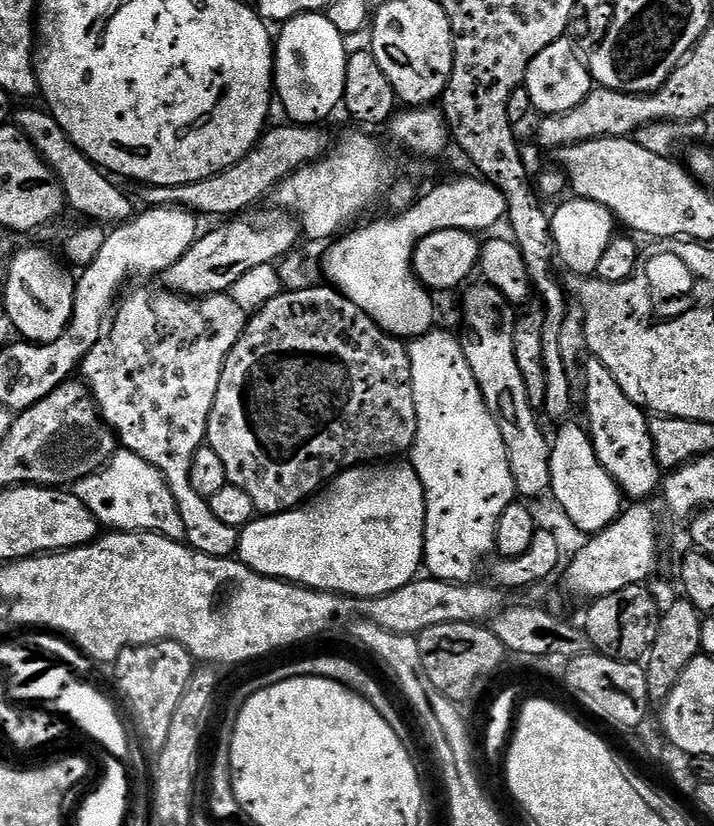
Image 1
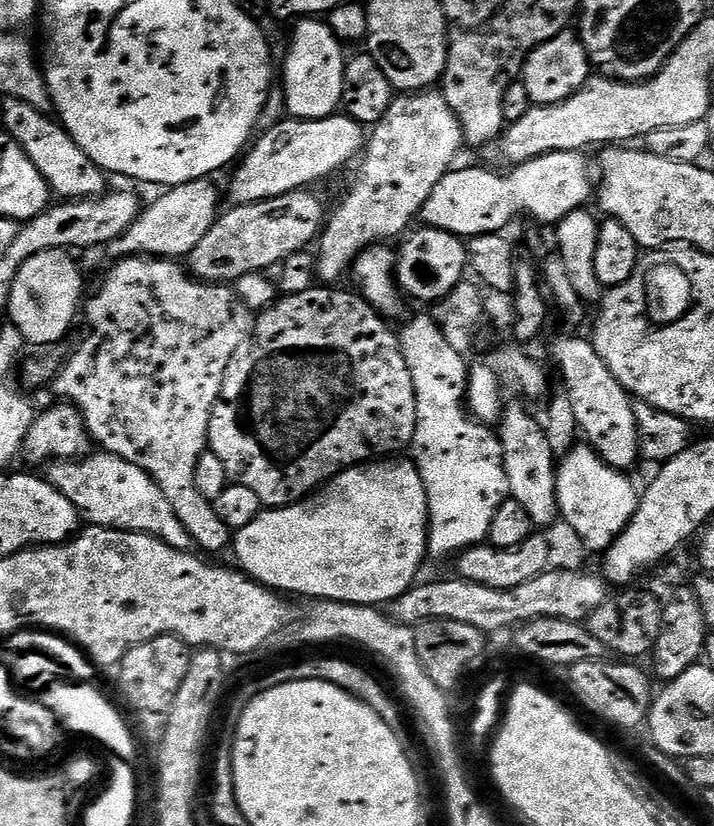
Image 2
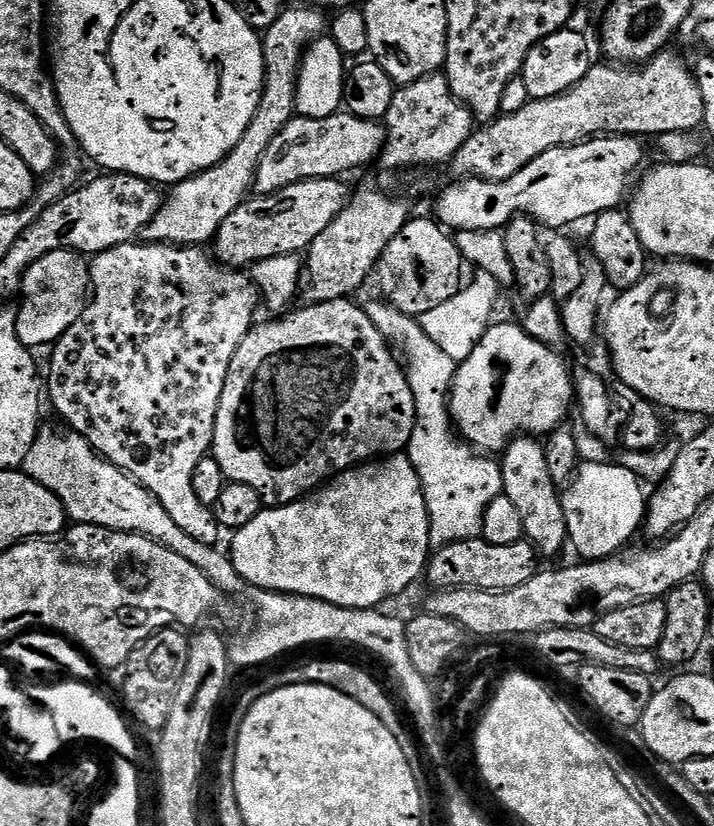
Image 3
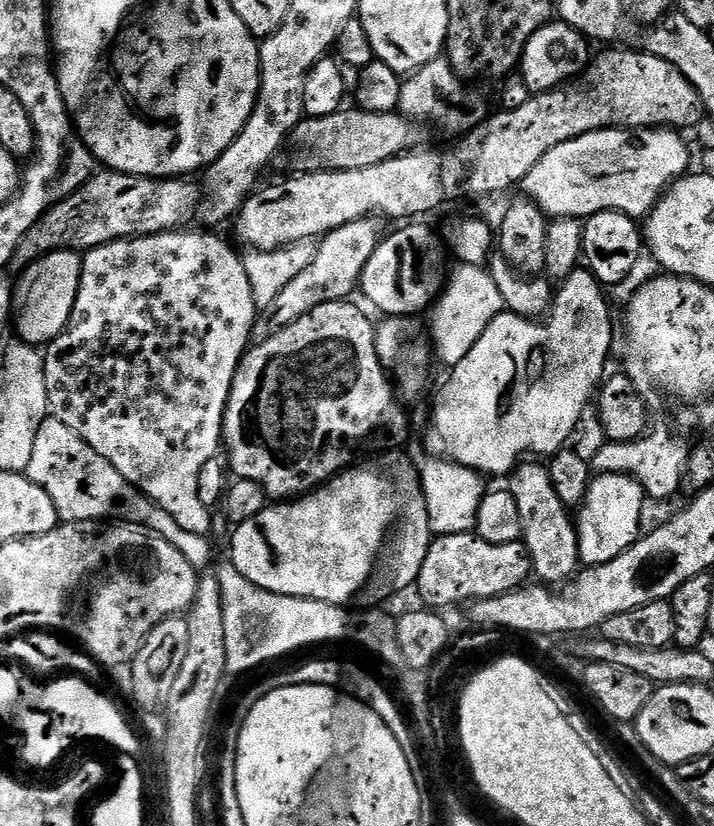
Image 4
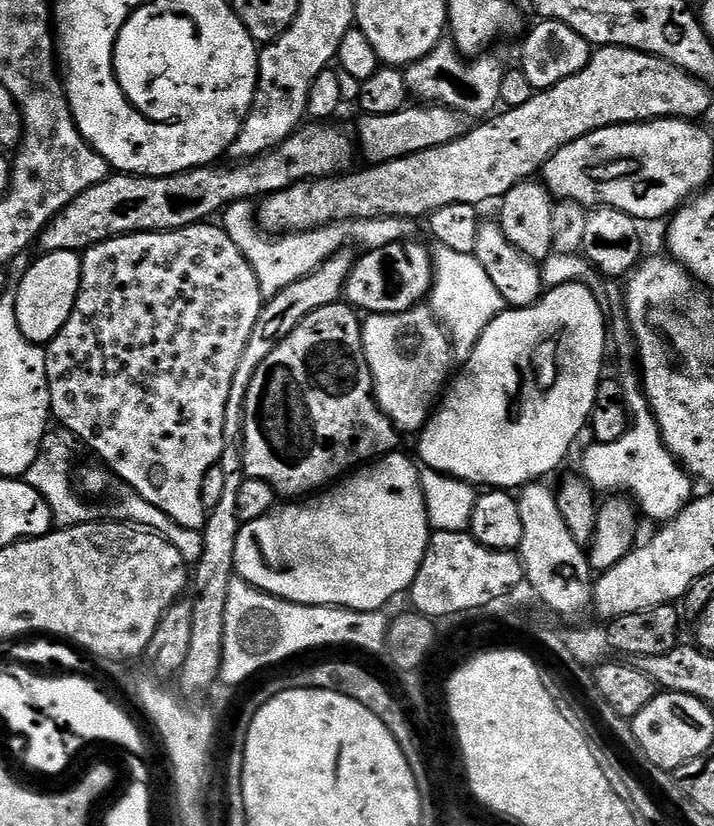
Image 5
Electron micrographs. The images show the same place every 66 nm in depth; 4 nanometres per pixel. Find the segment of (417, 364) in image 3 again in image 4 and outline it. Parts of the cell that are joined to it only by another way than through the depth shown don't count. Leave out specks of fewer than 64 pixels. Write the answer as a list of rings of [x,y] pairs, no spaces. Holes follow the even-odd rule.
[[[427,458],[419,461],[420,485],[428,511],[428,521],[433,537],[472,532],[476,527],[478,508],[486,491],[485,477],[473,468],[454,464],[443,458]]]

